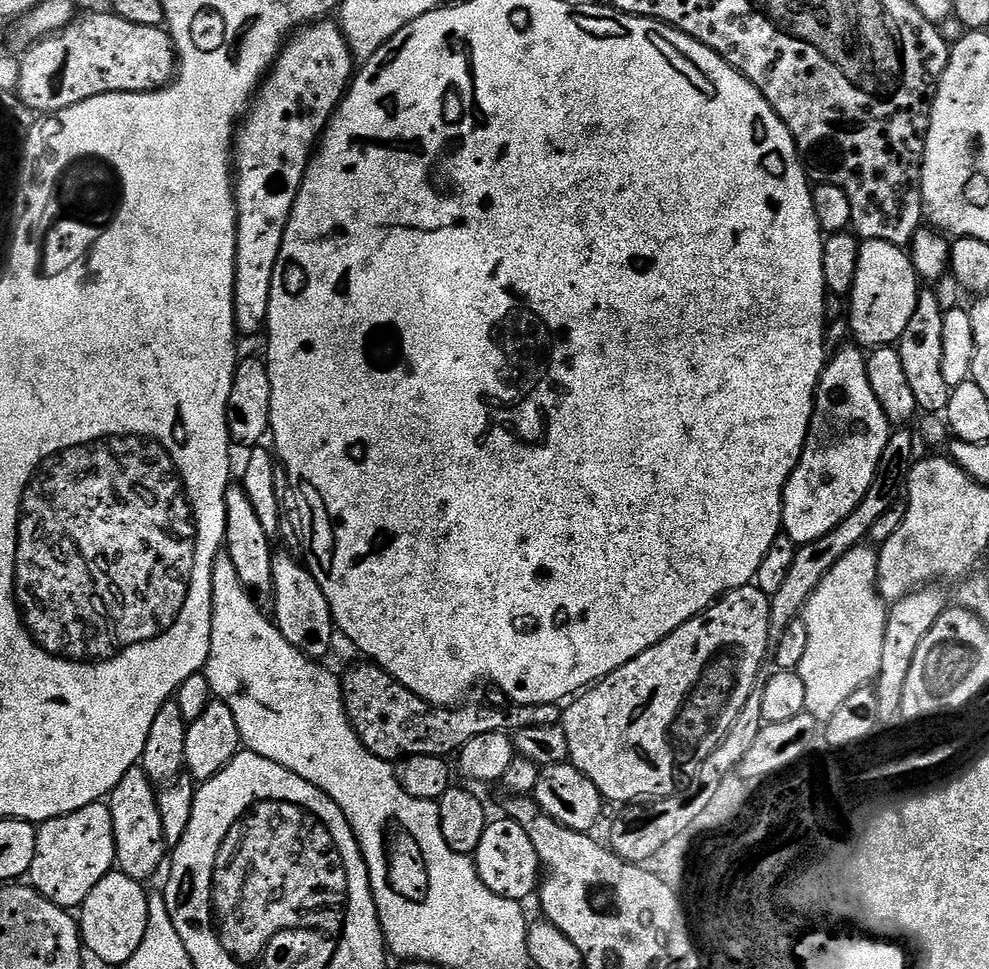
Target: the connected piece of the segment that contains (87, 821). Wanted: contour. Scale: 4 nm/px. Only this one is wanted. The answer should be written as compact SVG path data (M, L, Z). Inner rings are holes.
M107 803L82 806L82 810L45 820L37 827L30 884L50 902L69 910L79 909L90 890L116 867L114 818Z

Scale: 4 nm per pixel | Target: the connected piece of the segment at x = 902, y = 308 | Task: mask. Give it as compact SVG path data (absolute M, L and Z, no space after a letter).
M881 240L863 241L858 254L858 274L850 293L852 313L848 316L856 335L855 343L871 350L900 341L914 315L921 289L911 255L903 247Z

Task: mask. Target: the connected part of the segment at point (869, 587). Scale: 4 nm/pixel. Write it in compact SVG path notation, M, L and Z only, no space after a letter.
M872 546L842 554L804 607L802 619L809 639L798 671L802 686L806 686L805 713L818 722L827 722L850 694L869 687L882 670L882 642L890 608L880 595L876 579L879 561L877 549Z

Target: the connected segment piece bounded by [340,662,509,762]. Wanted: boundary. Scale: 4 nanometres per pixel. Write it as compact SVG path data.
M360 663L364 664L354 665L345 676L342 676L340 693L344 695L344 709L352 729L356 731L366 750L373 752L378 758L389 762L399 762L406 756L418 754L448 758L459 753L460 748L466 746L466 742L470 742L470 738L479 738L481 734L494 734L509 727L507 714L500 708L491 708L484 700L465 699L455 706L433 706L428 701L418 698L410 690L406 690L406 686L402 686L377 664Z

